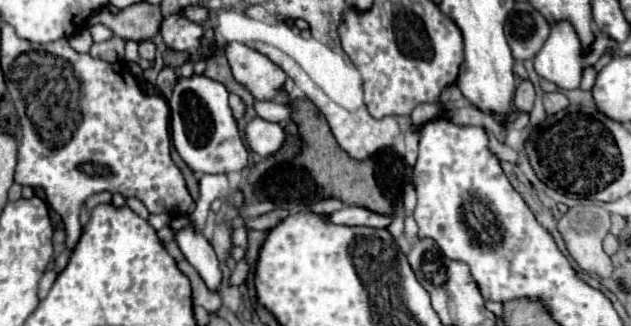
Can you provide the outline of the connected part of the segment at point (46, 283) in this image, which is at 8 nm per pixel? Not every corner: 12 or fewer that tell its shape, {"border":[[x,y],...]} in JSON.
{"border":[[47,270],[39,282],[39,298],[47,296],[57,272]]}

